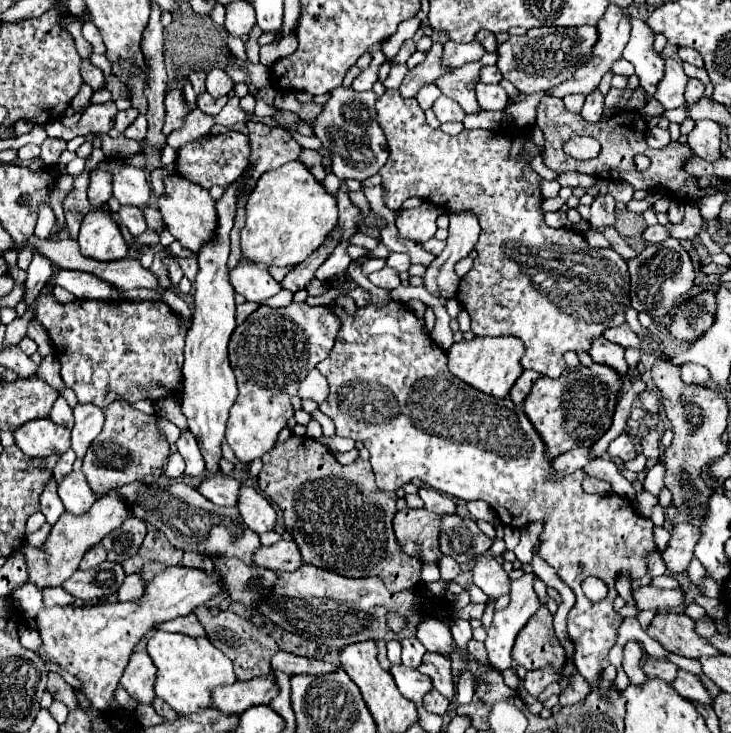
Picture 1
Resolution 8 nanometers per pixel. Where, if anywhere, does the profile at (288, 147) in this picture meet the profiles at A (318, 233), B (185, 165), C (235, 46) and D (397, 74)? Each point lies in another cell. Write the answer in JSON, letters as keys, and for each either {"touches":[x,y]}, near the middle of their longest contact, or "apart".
{"A":{"touches":[273,169]},"B":{"touches":[249,153]},"C":"apart","D":"apart"}

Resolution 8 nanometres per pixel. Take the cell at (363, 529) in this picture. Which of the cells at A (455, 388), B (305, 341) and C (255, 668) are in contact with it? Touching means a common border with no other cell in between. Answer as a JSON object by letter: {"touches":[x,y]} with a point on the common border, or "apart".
{"A":{"touches":[375,481]},"B":{"touches":[269,450]},"C":"apart"}

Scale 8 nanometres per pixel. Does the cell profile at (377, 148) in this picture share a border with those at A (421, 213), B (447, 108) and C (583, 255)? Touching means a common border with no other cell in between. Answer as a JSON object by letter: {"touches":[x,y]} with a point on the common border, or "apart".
{"A":"apart","B":"apart","C":{"touches":[383,134]}}

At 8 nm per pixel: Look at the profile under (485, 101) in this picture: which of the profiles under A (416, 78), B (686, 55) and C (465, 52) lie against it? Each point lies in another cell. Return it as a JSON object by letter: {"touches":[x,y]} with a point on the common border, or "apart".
{"A":"apart","B":"apart","C":"apart"}

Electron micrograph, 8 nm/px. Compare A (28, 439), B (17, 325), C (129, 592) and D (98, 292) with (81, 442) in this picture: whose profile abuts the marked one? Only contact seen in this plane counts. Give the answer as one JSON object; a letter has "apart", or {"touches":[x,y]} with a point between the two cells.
{"A":{"touches":[70,438]},"B":{"touches":[92,403]},"C":"apart","D":"apart"}

